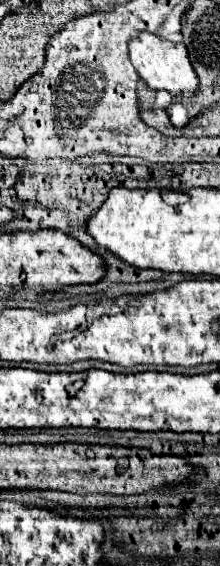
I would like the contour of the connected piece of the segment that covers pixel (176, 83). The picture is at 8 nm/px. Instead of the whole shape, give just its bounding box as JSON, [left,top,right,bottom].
[129,33,199,95]

